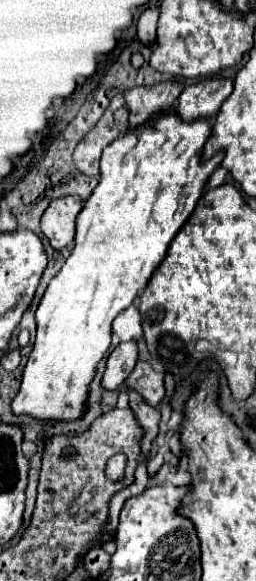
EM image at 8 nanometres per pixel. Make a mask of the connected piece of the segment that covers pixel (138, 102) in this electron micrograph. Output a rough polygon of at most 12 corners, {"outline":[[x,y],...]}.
{"outline":[[166,81],[124,91],[130,127],[172,111],[184,83]]}

